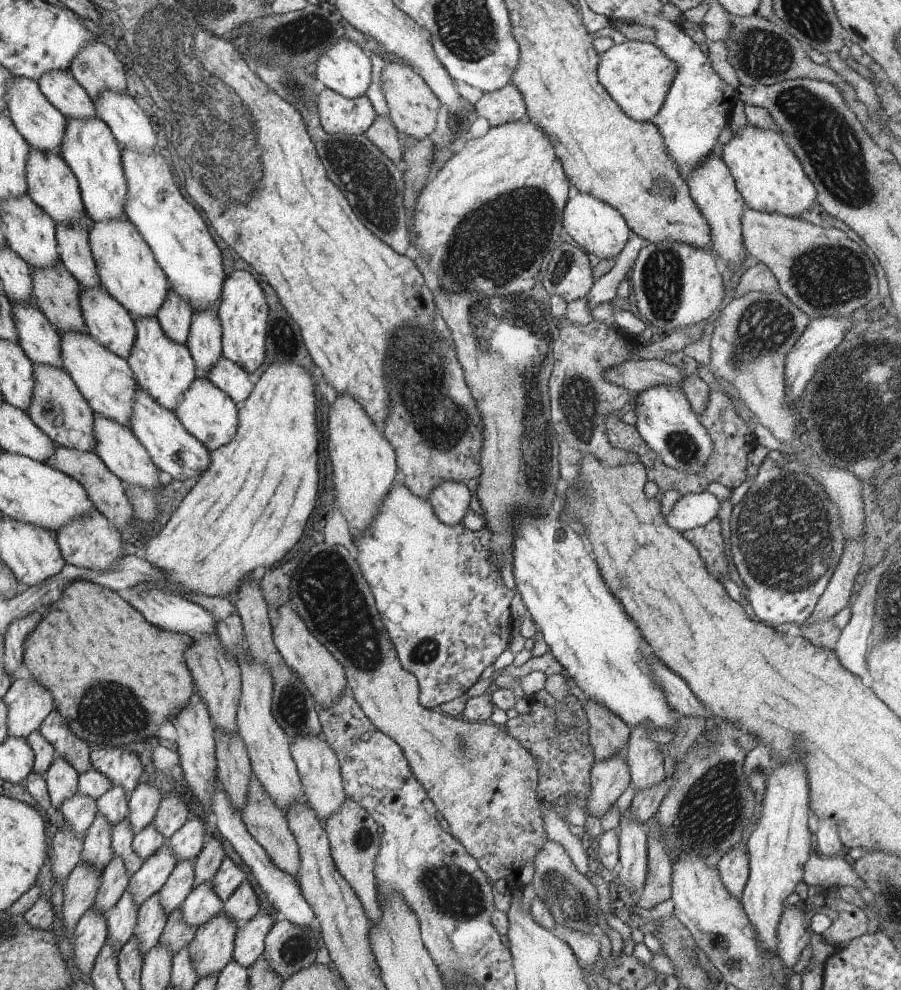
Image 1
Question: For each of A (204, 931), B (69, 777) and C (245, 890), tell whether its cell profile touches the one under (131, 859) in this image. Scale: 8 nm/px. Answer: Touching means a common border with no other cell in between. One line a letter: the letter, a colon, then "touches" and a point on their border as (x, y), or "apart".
A: apart
B: apart
C: apart

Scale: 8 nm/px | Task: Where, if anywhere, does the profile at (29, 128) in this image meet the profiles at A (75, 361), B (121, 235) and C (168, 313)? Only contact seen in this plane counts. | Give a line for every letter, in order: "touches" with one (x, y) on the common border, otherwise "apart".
A: apart
B: apart
C: apart

